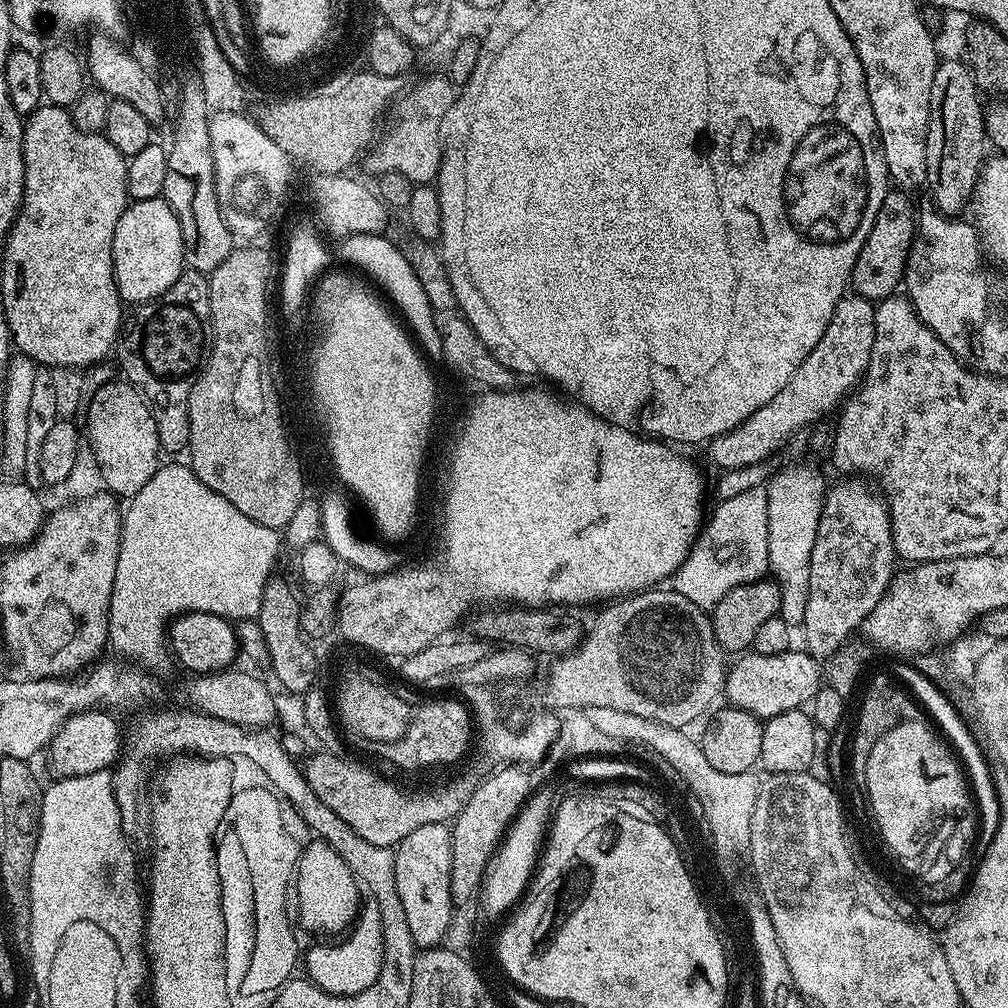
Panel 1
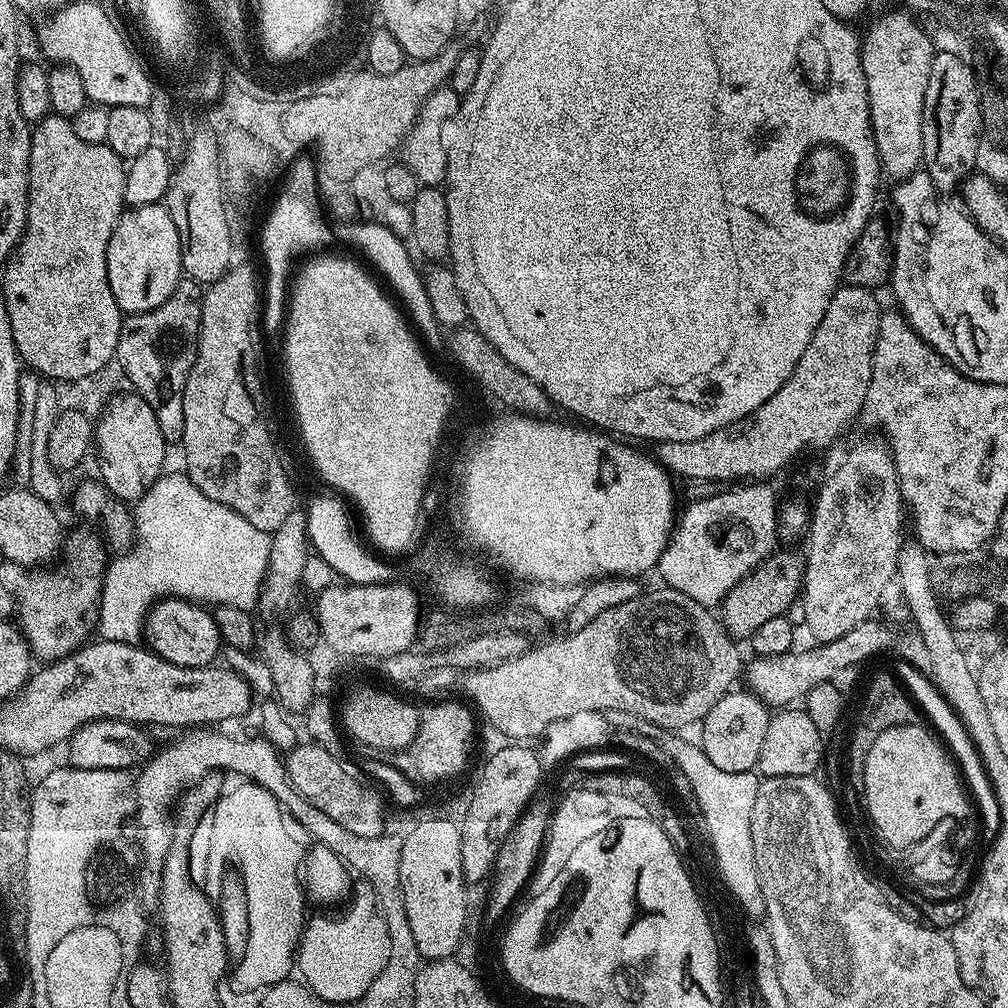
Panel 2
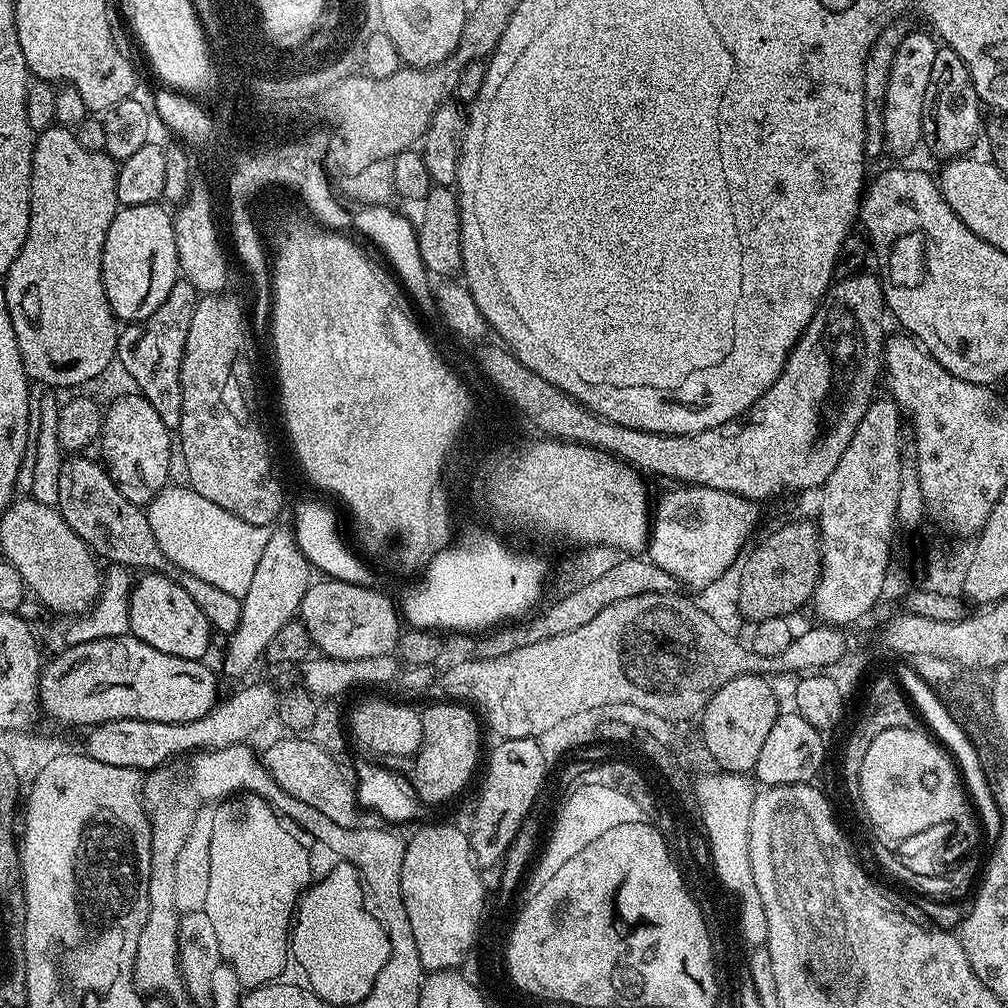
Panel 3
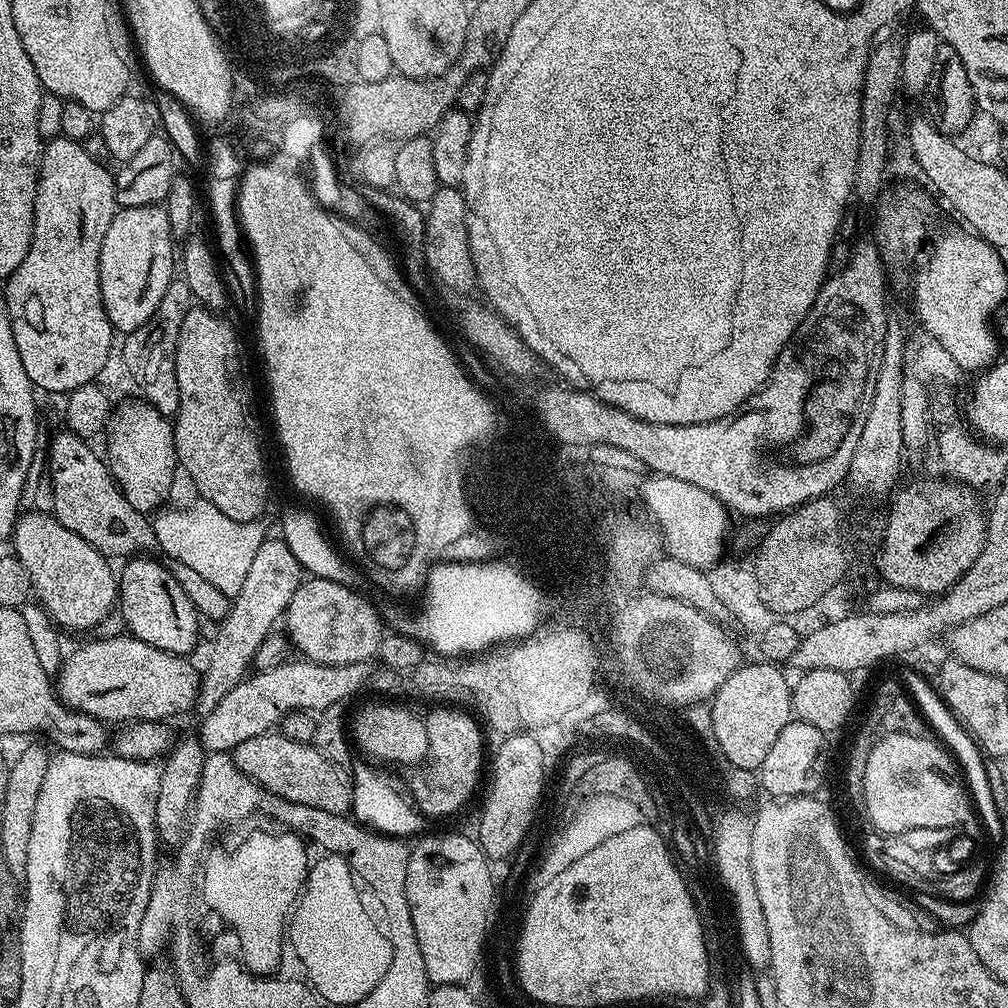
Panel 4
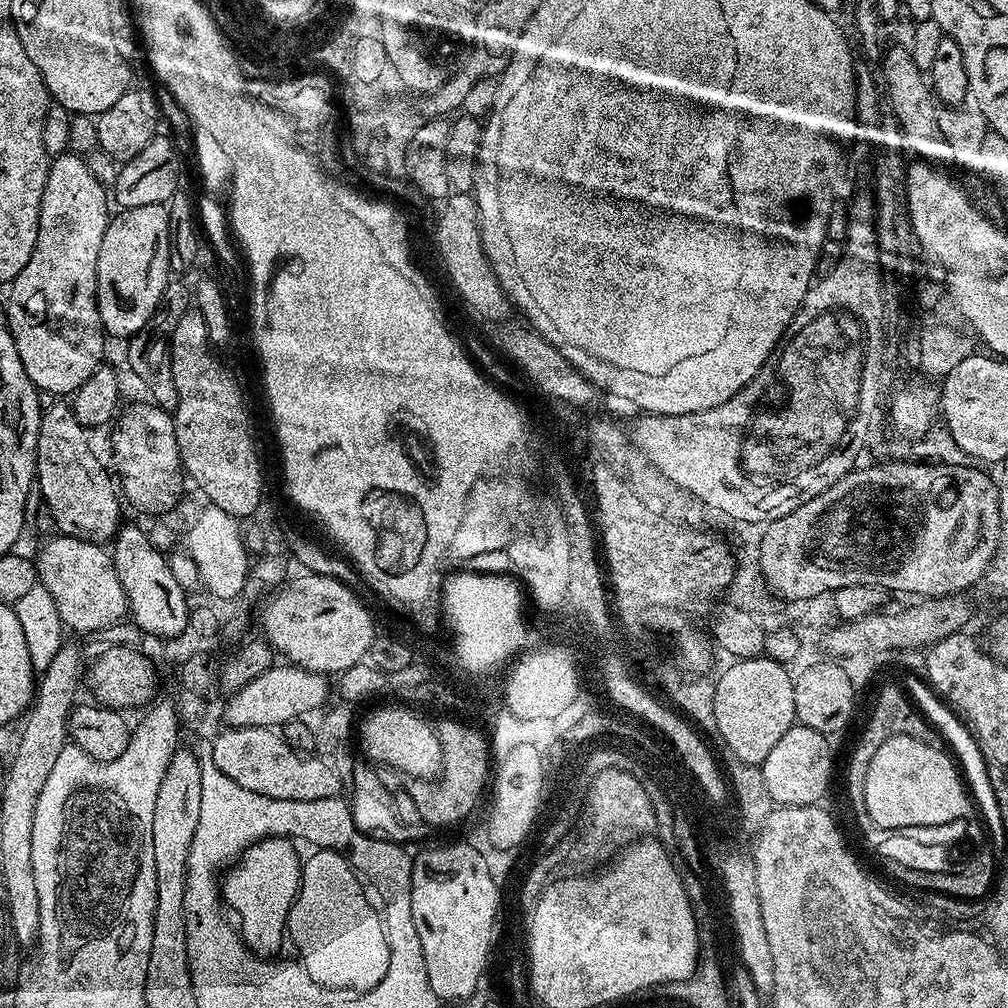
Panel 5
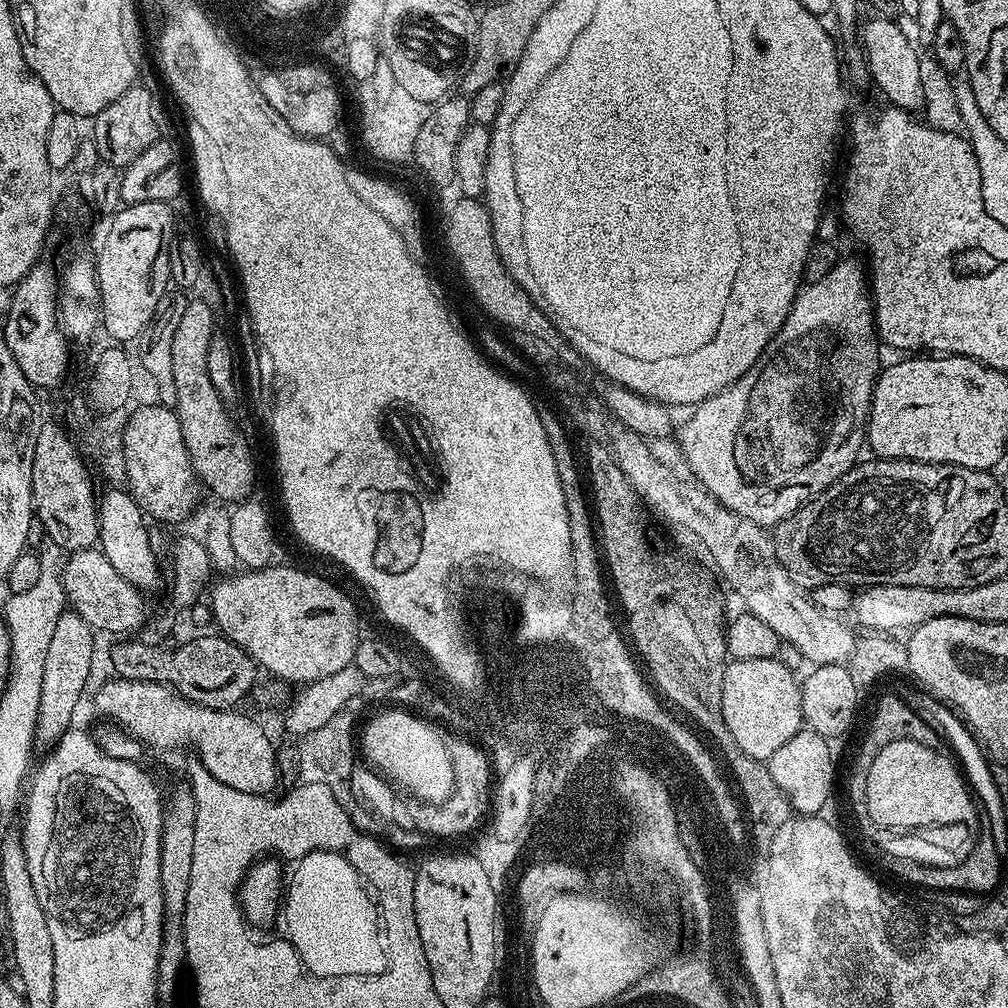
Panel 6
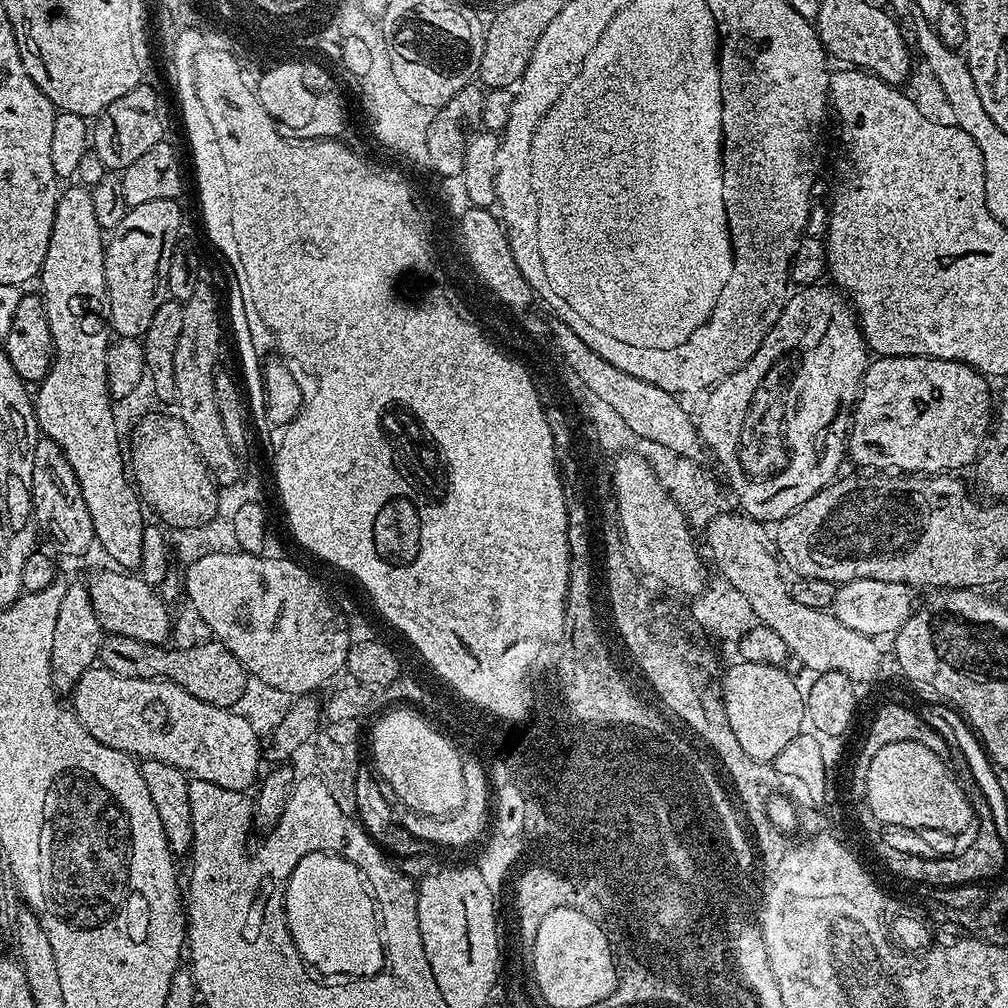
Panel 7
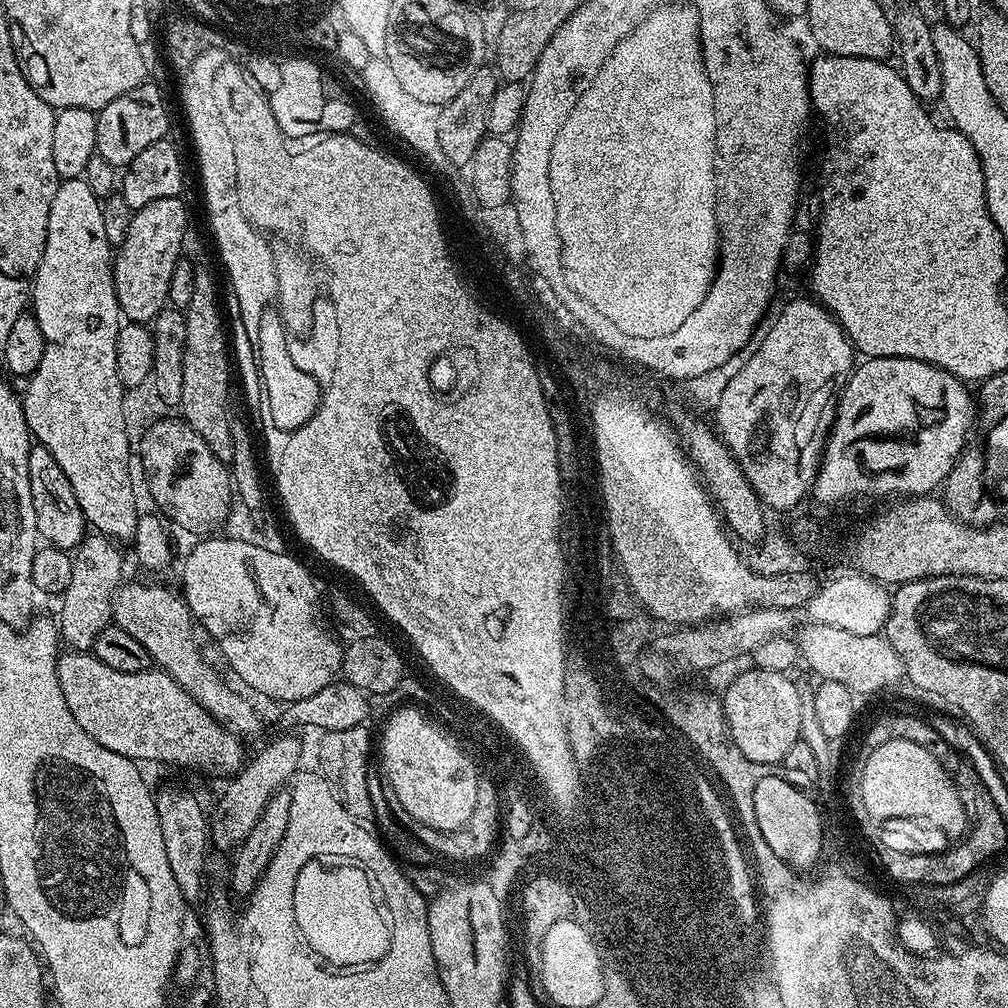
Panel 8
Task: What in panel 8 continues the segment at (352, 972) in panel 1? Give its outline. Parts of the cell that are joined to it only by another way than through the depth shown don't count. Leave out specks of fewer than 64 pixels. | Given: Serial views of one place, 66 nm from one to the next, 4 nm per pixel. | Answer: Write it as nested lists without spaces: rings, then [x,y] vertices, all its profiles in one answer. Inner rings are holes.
[[[309,864],[302,866],[298,882],[294,882],[294,918],[300,927],[303,943],[325,965],[340,970],[359,970],[375,964],[380,960],[380,952],[384,952],[384,926],[372,907],[372,897],[368,894],[363,877],[355,872],[324,872]]]

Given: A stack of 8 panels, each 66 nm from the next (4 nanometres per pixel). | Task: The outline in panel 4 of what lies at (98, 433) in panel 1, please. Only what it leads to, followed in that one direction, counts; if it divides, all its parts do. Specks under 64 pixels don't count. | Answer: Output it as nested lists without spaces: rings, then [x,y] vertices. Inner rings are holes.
[[[140,398],[128,400],[117,408],[115,405],[108,418],[106,425],[108,469],[126,501],[145,514],[155,513],[161,507],[159,504],[167,498],[176,472],[178,476],[172,425],[173,421],[169,417],[162,415],[153,404]]]

